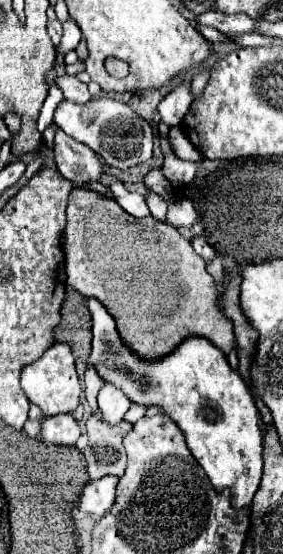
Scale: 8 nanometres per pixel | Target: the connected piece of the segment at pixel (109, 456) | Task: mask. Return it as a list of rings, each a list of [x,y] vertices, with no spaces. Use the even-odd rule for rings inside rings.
[[[90,415],[86,421],[86,431],[90,437],[90,445],[84,451],[84,459],[88,463],[90,479],[100,479],[106,475],[122,477],[126,469],[126,453],[124,453],[124,435],[132,429],[130,423],[122,421],[114,427],[106,425],[100,415]]]

